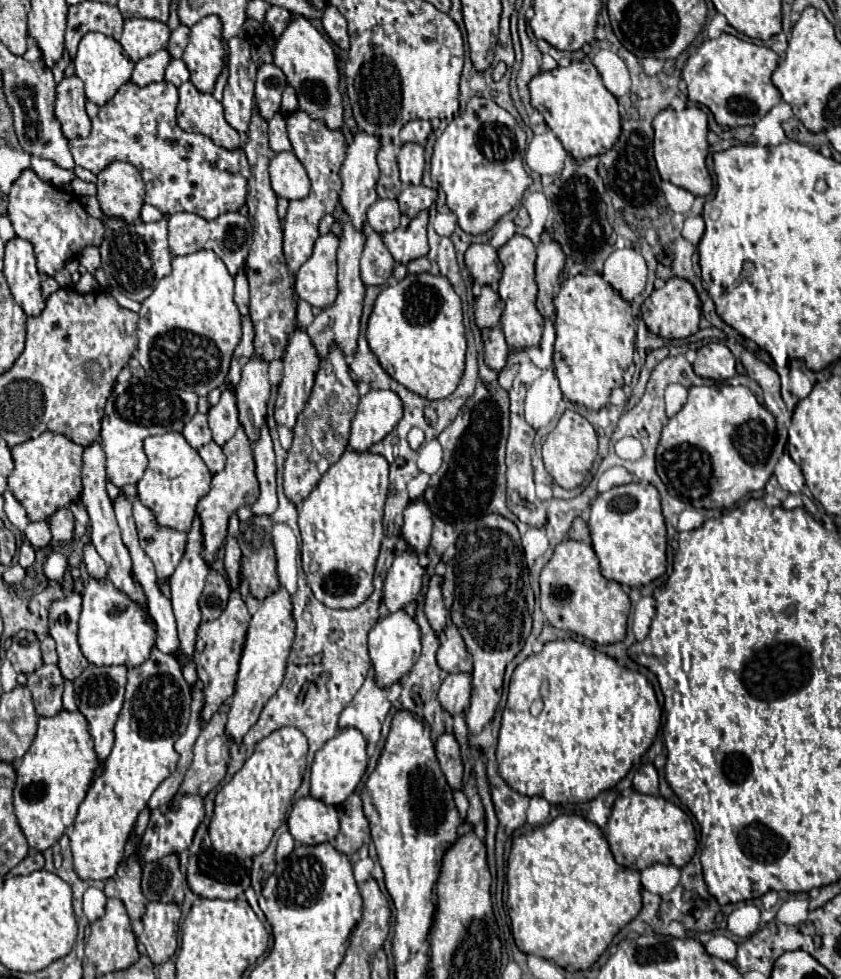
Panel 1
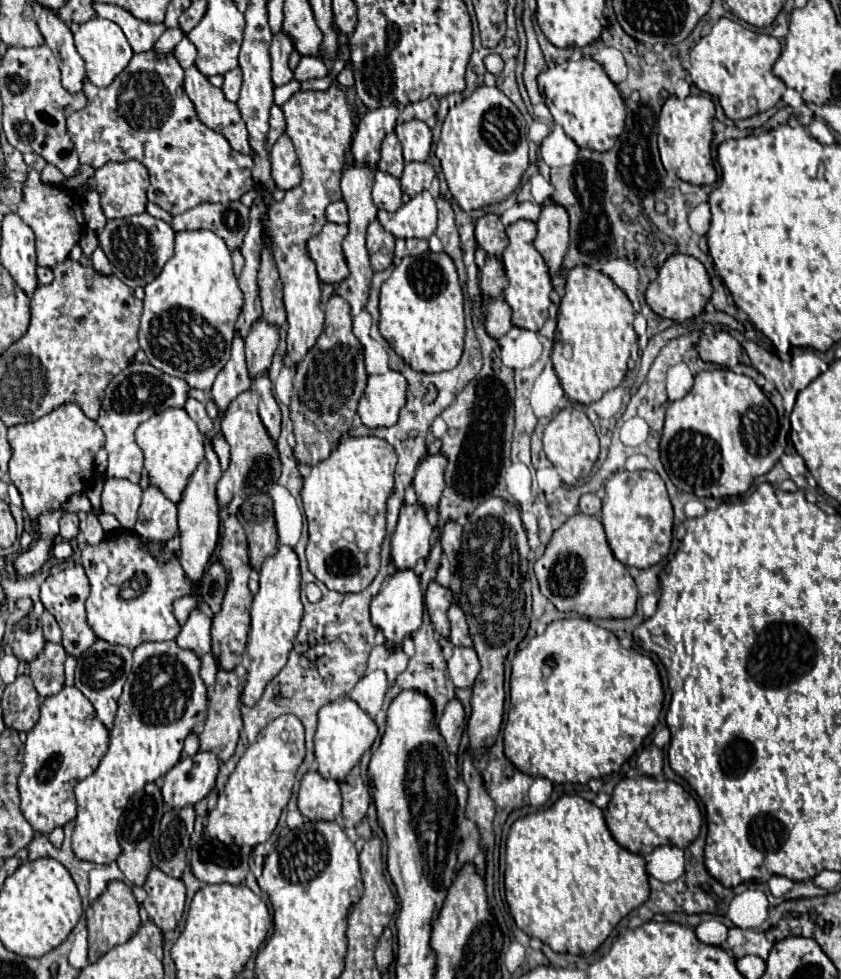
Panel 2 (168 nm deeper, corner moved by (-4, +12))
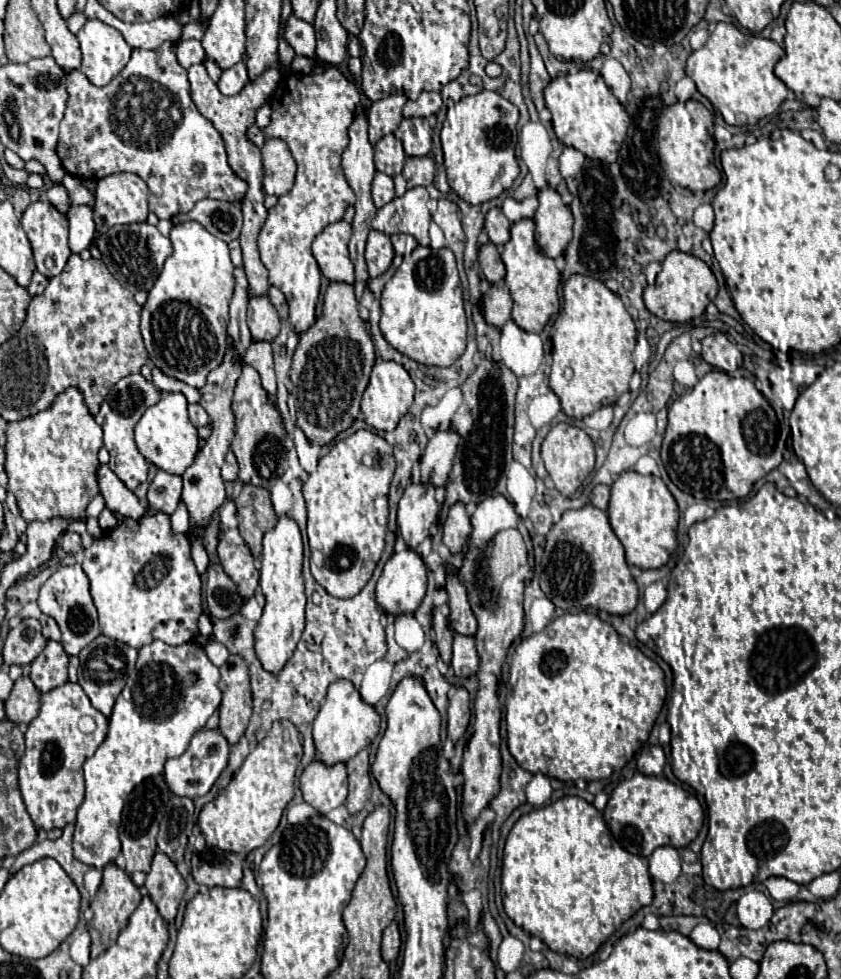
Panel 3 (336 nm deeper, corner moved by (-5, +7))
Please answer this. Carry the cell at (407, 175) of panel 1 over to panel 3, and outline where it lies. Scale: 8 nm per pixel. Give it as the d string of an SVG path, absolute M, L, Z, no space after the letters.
M403 119L397 133L407 157L423 157L431 153L431 127L427 119Z

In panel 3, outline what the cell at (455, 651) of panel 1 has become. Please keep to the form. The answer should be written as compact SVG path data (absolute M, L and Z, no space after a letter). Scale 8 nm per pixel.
M453 575L451 579L447 579L445 583L447 593L449 593L449 609L451 609L451 629L459 635L467 635L473 637L477 631L477 621L473 617L473 611L467 603L467 591L465 587L459 583L457 575Z

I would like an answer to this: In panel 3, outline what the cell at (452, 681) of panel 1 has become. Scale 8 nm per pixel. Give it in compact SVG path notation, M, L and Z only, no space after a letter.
M455 635L451 667L455 677L473 677L479 671L479 657L475 651L475 639Z

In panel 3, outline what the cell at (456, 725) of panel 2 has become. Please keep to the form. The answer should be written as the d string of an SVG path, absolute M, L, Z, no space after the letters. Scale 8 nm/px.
M457 689L455 697L449 699L447 707L447 735L453 743L457 743L459 737L463 737L463 733L467 731L469 719L471 719L469 693L465 689Z

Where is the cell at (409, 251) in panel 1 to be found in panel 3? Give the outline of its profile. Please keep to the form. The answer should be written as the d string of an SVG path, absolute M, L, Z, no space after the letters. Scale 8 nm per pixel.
M425 187L409 189L403 197L395 197L391 203L383 205L377 211L377 217L371 222L373 229L381 233L395 235L407 233L413 235L419 245L429 245L429 223L431 211L427 207L429 193Z

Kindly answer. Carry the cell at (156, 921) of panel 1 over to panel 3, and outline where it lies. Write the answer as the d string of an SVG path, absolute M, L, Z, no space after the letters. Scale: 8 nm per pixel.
M155 853L151 871L147 873L145 889L151 901L157 905L159 915L165 921L173 921L185 893L185 881L179 875L177 867L163 853Z

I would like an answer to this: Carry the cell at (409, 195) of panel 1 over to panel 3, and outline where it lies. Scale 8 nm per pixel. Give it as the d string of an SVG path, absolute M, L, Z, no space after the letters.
M409 157L405 161L403 177L407 179L407 189L411 187L429 187L435 177L435 161L431 157Z

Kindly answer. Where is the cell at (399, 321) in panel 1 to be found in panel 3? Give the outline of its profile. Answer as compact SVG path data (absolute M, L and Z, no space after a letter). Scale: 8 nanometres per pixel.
M419 245L417 249L413 249L411 255L403 257L401 267L387 281L381 295L381 333L385 341L391 343L399 353L423 365L449 367L451 363L455 363L455 359L459 359L459 355L463 355L467 339L467 319L463 311L463 291L455 257L449 249L433 251L429 247Z

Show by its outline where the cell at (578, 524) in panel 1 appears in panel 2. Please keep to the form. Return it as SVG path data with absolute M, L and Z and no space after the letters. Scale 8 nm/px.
M584 494L580 498L580 512L600 516L600 508L602 508L602 502L600 502L600 498L596 494Z

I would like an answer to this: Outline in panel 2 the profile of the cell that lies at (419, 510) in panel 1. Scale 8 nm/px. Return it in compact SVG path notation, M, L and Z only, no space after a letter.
M442 452L438 454L426 454L424 460L416 468L414 476L414 488L418 502L426 506L426 510L438 506L442 490L444 490L444 468L446 468L446 456Z

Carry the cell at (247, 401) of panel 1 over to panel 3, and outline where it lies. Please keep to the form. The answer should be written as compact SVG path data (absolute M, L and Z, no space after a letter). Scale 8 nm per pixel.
M255 297L249 301L247 309L247 325L251 329L253 339L263 339L263 341L273 341L279 335L279 317L275 307L269 303L269 299Z

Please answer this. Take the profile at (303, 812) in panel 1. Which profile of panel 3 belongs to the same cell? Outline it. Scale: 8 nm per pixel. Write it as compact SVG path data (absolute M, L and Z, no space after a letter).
M315 759L311 765L305 767L305 771L301 775L301 793L303 793L303 801L307 805L311 805L313 809L317 809L319 815L327 815L329 811L337 809L347 799L347 773L345 773L345 765L337 763L335 767L327 767L327 765L323 765L321 761Z

